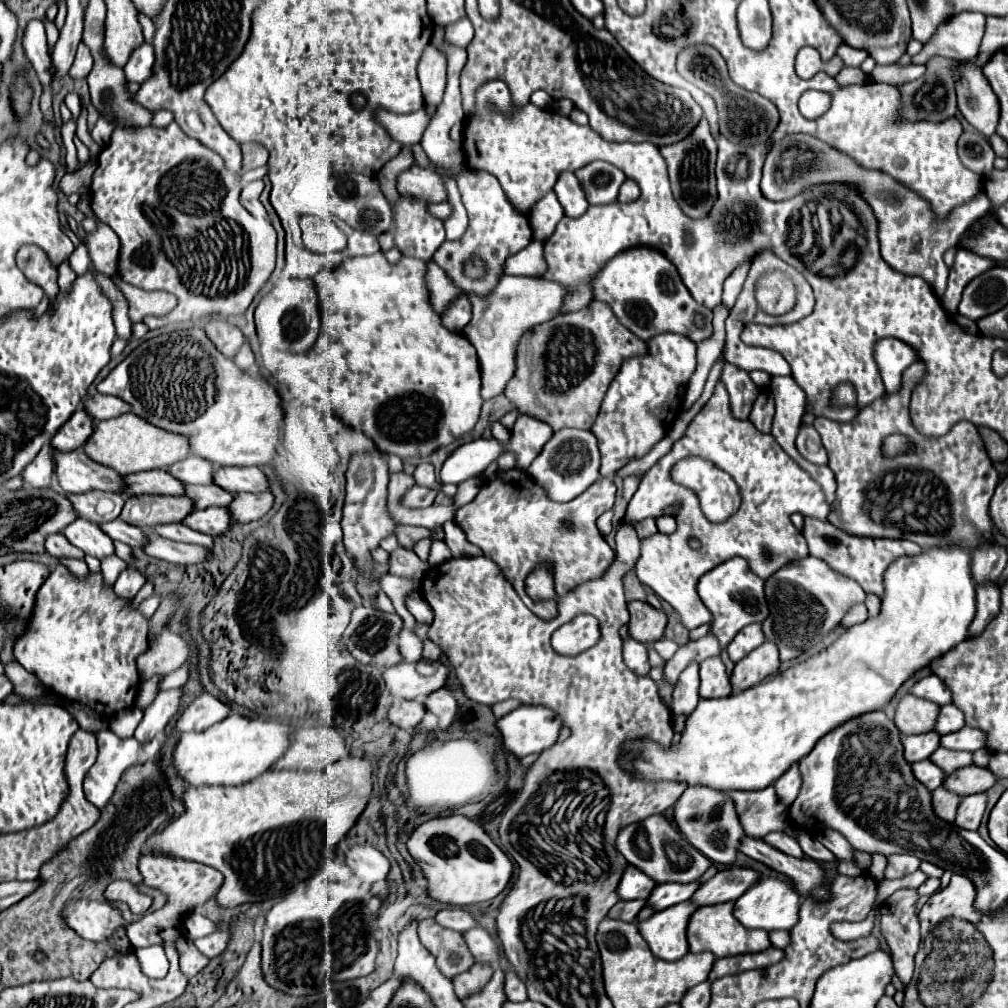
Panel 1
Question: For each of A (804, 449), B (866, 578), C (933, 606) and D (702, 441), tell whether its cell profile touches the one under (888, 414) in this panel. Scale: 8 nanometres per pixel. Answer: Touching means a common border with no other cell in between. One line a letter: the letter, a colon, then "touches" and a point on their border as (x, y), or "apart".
A: touches (821, 442)
B: touches (875, 537)
C: touches (948, 547)
D: touches (829, 512)

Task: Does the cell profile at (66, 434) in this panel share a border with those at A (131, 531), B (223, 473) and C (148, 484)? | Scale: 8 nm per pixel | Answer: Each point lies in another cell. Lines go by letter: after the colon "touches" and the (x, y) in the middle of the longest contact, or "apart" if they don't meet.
A: apart
B: apart
C: apart

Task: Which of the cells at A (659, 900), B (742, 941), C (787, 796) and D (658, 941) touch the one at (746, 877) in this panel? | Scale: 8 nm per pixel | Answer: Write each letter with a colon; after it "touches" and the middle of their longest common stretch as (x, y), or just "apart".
A: touches (696, 892)
B: touches (717, 903)
C: apart
D: touches (695, 902)

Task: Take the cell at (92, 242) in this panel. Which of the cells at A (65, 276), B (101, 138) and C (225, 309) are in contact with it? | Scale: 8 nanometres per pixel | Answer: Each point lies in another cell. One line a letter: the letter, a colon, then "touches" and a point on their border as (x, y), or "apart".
A: apart
B: apart
C: touches (115, 234)

